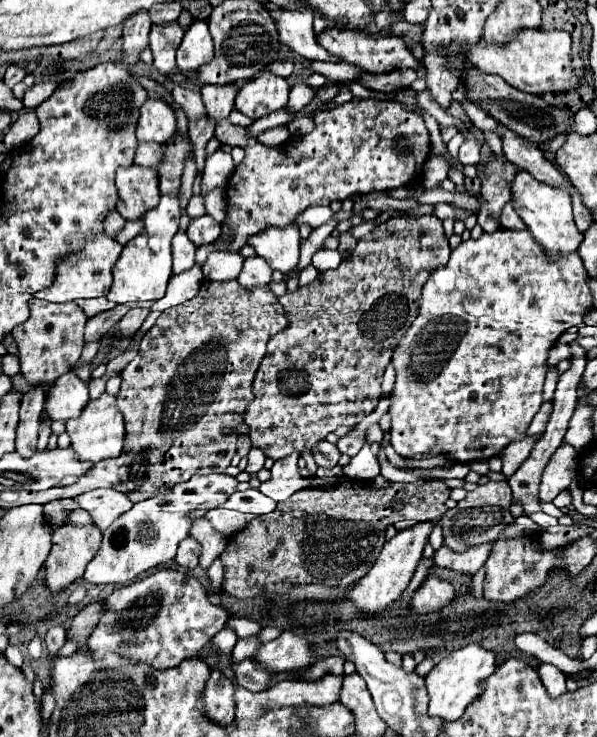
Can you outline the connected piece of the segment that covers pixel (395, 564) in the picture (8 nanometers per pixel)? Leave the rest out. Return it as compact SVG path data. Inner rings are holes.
M415 525L411 529L405 529L405 531L399 531L391 541L387 541L377 557L377 561L373 563L371 571L361 577L347 593L345 593L345 601L351 601L359 611L365 611L369 615L375 615L379 611L383 611L385 607L389 607L393 601L399 599L401 591L409 585L411 577L413 577L413 571L417 567L417 561L421 559L423 555L423 547L427 543L427 537L431 533L433 525Z

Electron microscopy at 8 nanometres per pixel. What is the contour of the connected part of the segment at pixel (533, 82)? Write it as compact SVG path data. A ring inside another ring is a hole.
M525 29L509 45L473 45L467 49L471 61L481 73L503 77L511 87L533 95L569 93L579 89L579 77L571 67L571 35L567 31Z

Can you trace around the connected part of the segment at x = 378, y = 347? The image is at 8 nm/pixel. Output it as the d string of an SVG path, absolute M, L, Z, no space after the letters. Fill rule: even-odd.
M435 215L411 219L391 217L361 237L337 269L319 273L307 289L301 287L279 297L289 325L269 339L267 355L253 381L255 397L245 413L253 447L265 449L269 445L289 445L293 451L301 453L305 447L311 449L317 441L325 439L325 435L339 425L353 427L371 413L381 397L383 371L391 361L393 349L419 313L421 287L435 267L445 265L449 253L451 249L443 225Z

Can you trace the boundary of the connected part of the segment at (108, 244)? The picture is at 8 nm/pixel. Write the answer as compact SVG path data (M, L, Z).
M105 235L97 237L97 241L91 241L89 245L85 245L85 249L63 259L57 265L57 275L55 275L53 285L49 289L37 291L35 297L51 301L51 303L69 303L69 301L77 301L77 299L95 299L95 297L107 295L111 289L111 269L113 269L115 261L119 259L121 249L123 247L115 239L105 237Z

